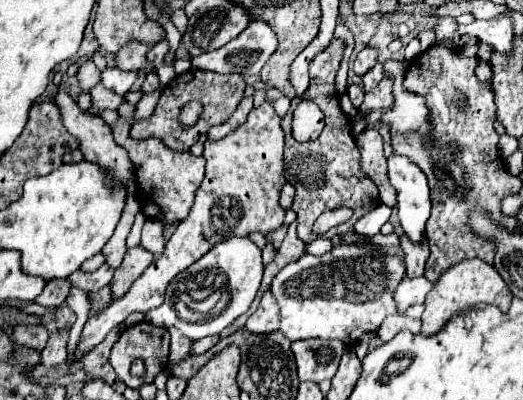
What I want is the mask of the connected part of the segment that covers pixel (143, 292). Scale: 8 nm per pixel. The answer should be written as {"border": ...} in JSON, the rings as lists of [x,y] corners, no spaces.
{"border":[[[269,103],[251,109],[246,122],[223,139],[207,141],[203,157],[207,159],[207,171],[201,187],[197,189],[195,203],[187,219],[177,225],[173,237],[165,245],[163,255],[147,267],[147,271],[131,285],[127,295],[115,299],[107,309],[87,319],[73,355],[75,359],[87,355],[93,347],[97,347],[113,327],[125,321],[127,315],[135,311],[147,313],[159,307],[163,303],[169,281],[199,257],[203,257],[217,243],[231,237],[247,237],[253,231],[267,235],[269,231],[281,227],[285,219],[285,211],[279,207],[279,191],[285,185],[283,129],[281,118],[275,115]]]}

